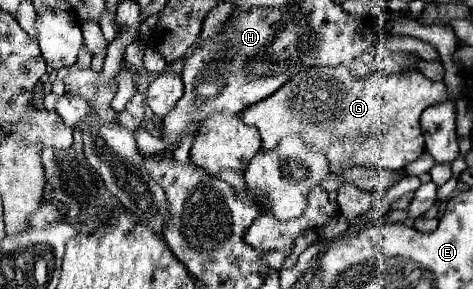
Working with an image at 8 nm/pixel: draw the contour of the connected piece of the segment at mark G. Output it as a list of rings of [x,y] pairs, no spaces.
[[[343,65],[337,67],[309,67],[295,77],[291,77],[283,87],[261,99],[257,105],[249,105],[241,111],[241,119],[247,125],[255,125],[261,135],[261,149],[273,147],[293,147],[295,137],[303,137],[313,151],[321,151],[331,167],[363,165],[373,169],[403,169],[407,163],[421,157],[425,151],[423,133],[421,133],[421,113],[437,103],[447,101],[447,89],[441,81],[431,81],[419,71],[405,71],[395,75],[371,73],[363,79],[351,77],[349,69]]]

